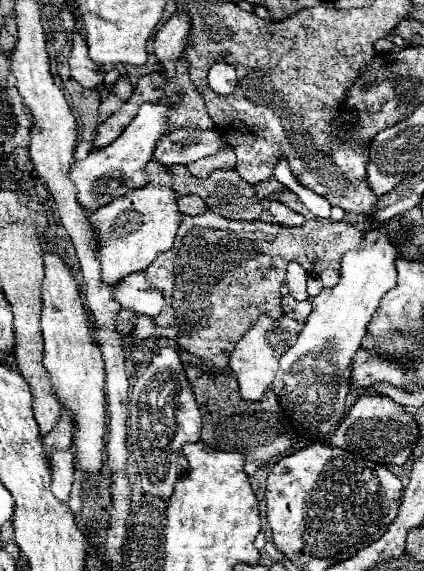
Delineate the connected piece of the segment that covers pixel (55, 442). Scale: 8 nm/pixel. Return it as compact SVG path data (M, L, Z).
M62 408L62 416L58 420L58 424L54 426L54 430L50 434L46 434L44 438L44 452L52 454L56 450L68 450L70 442L72 442L72 418L70 414Z

